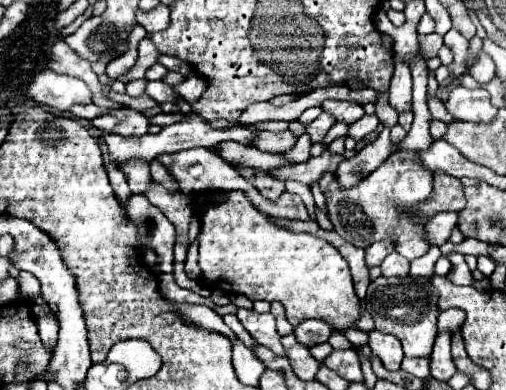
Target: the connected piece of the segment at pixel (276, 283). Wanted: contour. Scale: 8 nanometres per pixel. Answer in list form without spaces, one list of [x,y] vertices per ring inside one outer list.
[[[233,191],[221,197],[221,203],[215,205],[213,197],[205,199],[205,207],[201,207],[201,233],[199,233],[199,267],[203,271],[203,279],[207,287],[219,289],[223,293],[241,293],[251,301],[279,301],[285,307],[287,321],[297,327],[305,319],[321,319],[333,327],[333,331],[345,331],[355,325],[361,317],[359,299],[353,289],[353,281],[349,275],[347,261],[339,255],[339,251],[309,233],[293,233],[273,225],[267,215],[259,213],[243,193]]]

